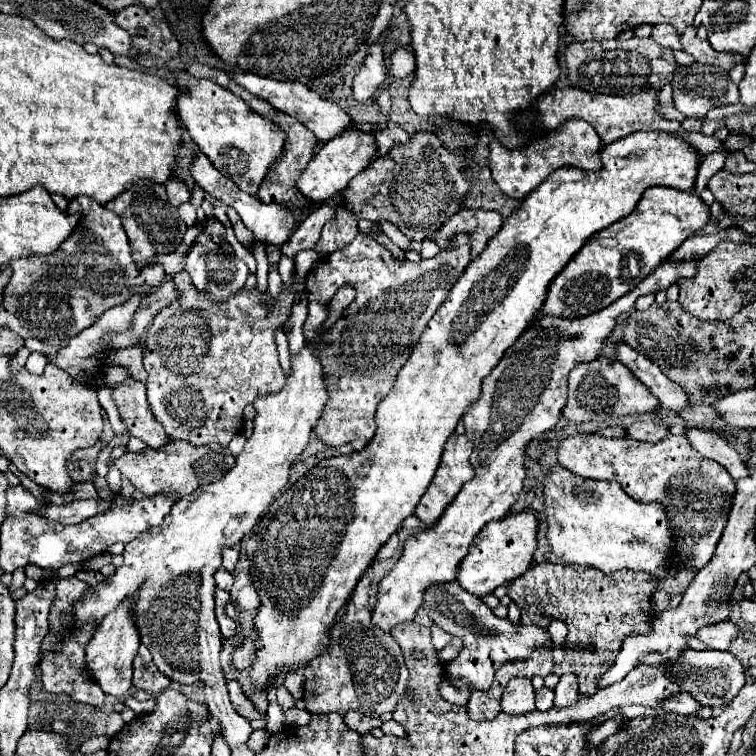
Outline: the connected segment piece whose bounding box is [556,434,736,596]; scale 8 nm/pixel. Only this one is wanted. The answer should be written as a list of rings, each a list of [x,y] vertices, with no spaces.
[[[574,434],[560,442],[556,452],[560,466],[572,470],[582,478],[614,480],[622,490],[638,502],[660,502],[666,508],[666,516],[676,534],[676,550],[680,572],[672,578],[660,578],[660,590],[682,594],[694,574],[708,564],[722,530],[728,520],[728,508],[732,508],[732,496],[736,494],[736,482],[714,460],[702,458],[686,436],[670,436],[658,444],[638,442],[632,438],[604,438],[598,434]]]

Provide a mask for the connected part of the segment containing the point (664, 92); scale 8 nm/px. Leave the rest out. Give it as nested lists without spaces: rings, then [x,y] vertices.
[[[666,84],[662,90],[660,90],[660,94],[658,94],[658,114],[662,116],[662,118],[666,118],[666,120],[676,120],[676,122],[682,122],[684,120],[684,116],[680,116],[680,112],[676,112],[676,108],[674,108],[674,104],[672,104],[672,88],[670,88],[670,84]]]

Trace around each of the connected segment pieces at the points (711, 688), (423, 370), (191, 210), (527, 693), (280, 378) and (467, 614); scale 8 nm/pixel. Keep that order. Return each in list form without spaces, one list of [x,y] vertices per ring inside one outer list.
[[[686,650],[670,666],[670,674],[676,678],[676,682],[682,686],[684,692],[690,692],[702,706],[710,708],[730,704],[730,700],[746,684],[746,668],[732,652],[722,652],[722,650],[704,650],[704,652]]]
[[[652,130],[634,132],[624,140],[602,146],[600,156],[604,166],[598,172],[586,172],[572,166],[552,172],[532,194],[522,200],[520,208],[504,220],[498,234],[488,242],[484,252],[468,264],[460,280],[450,290],[446,302],[430,318],[426,332],[420,336],[410,360],[398,372],[394,388],[378,406],[378,430],[372,442],[360,452],[318,462],[272,502],[268,514],[244,540],[252,582],[262,600],[256,616],[258,642],[252,668],[252,678],[258,688],[264,688],[272,676],[286,674],[296,666],[306,666],[312,656],[324,652],[328,644],[328,628],[334,626],[338,612],[344,608],[358,580],[374,562],[376,552],[396,530],[400,530],[402,520],[414,512],[418,500],[432,482],[446,440],[468,410],[468,404],[480,396],[482,380],[500,362],[506,348],[518,340],[532,318],[540,312],[546,300],[548,284],[554,280],[554,276],[574,258],[574,254],[590,236],[632,214],[646,188],[694,188],[700,152],[692,144],[680,140],[680,134],[682,130],[676,134]]]
[[[184,202],[184,204],[178,208],[178,212],[180,212],[180,218],[182,218],[188,226],[194,226],[194,224],[196,224],[196,208],[194,208],[190,202]]]
[[[512,678],[502,694],[502,712],[504,714],[528,714],[534,712],[534,688],[528,678]]]
[[[180,272],[176,276],[176,288],[180,290],[178,298],[156,314],[154,324],[148,330],[146,350],[144,350],[144,368],[148,372],[146,380],[148,402],[152,414],[166,428],[168,436],[172,436],[174,440],[186,440],[194,446],[212,442],[228,446],[230,440],[240,432],[244,406],[252,404],[258,396],[280,392],[286,378],[278,362],[274,330],[288,320],[294,294],[304,292],[304,280],[302,278],[296,280],[298,282],[294,284],[294,288],[290,292],[282,290],[272,306],[268,304],[266,296],[260,298],[256,290],[252,292],[240,290],[236,296],[224,302],[214,302],[206,298],[202,292],[196,292],[196,288],[192,288],[186,272]]]
[[[456,582],[432,584],[432,588],[424,592],[422,608],[434,624],[438,624],[442,630],[446,630],[452,636],[458,636],[464,642],[464,650],[458,654],[456,660],[448,662],[446,672],[482,692],[490,688],[494,680],[494,672],[506,660],[524,658],[534,650],[546,650],[546,652],[554,650],[548,632],[544,632],[538,626],[522,626],[510,622],[508,618],[494,616],[492,610],[480,598],[464,592],[464,588],[460,588],[460,584]]]

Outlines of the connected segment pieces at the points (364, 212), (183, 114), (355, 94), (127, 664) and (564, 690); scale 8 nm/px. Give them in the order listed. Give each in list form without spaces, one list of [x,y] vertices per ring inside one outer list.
[[[418,132],[410,136],[408,144],[398,144],[388,154],[378,156],[368,164],[368,168],[364,168],[364,172],[348,182],[344,206],[340,204],[334,220],[324,224],[314,252],[328,256],[336,248],[344,248],[358,234],[356,220],[360,218],[376,222],[386,220],[398,226],[412,242],[432,238],[444,220],[462,208],[462,200],[470,190],[470,182],[464,180],[464,170],[460,168],[462,158],[454,152],[448,152],[434,134]]]
[[[176,72],[176,84],[182,88],[176,104],[178,118],[190,138],[224,176],[228,176],[240,190],[256,196],[264,176],[268,176],[268,168],[272,168],[284,152],[286,136],[282,128],[256,114],[242,98],[212,80],[198,80],[186,72]]]
[[[382,40],[368,46],[366,58],[362,62],[360,72],[352,82],[352,98],[356,102],[368,102],[386,82],[386,62],[384,62],[384,48]]]
[[[124,600],[114,612],[110,612],[100,628],[96,628],[92,640],[86,644],[86,672],[90,678],[102,686],[104,694],[124,696],[132,686],[132,660],[140,646],[140,638],[136,632],[134,616],[132,616],[132,600]]]
[[[564,674],[554,688],[554,706],[566,708],[578,700],[578,678],[572,674]]]

